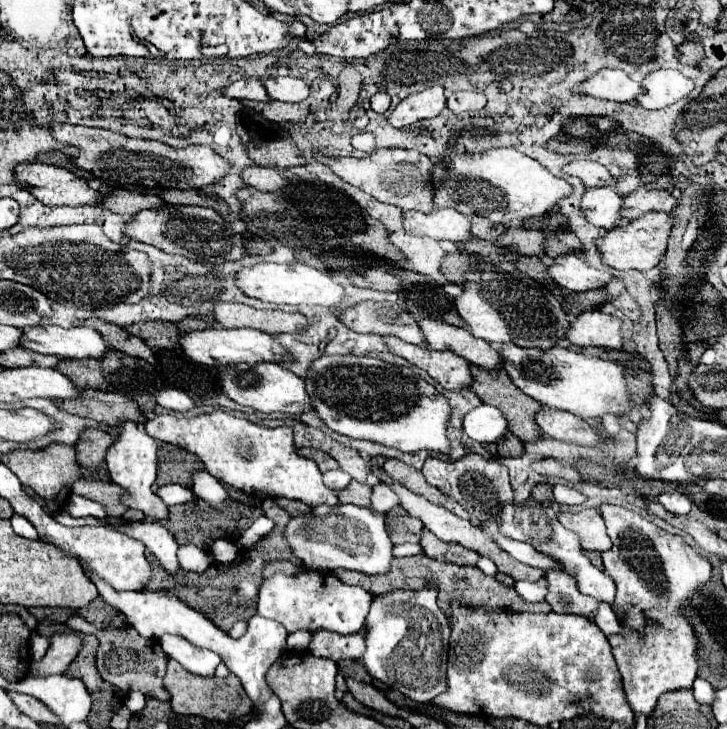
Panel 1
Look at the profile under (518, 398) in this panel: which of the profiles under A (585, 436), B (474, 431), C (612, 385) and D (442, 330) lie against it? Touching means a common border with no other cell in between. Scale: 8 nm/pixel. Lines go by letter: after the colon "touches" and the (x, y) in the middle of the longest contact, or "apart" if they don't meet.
A: touches (536, 422)
B: touches (500, 413)
C: touches (520, 389)
D: touches (485, 367)

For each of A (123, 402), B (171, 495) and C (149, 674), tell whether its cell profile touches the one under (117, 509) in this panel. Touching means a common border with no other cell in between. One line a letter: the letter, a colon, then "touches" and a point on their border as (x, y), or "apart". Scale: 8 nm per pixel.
A: apart
B: apart
C: apart

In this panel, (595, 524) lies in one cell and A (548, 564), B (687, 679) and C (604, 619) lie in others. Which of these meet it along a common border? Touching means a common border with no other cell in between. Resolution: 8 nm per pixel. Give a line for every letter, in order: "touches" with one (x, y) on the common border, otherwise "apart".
A: apart
B: touches (606, 532)
C: apart

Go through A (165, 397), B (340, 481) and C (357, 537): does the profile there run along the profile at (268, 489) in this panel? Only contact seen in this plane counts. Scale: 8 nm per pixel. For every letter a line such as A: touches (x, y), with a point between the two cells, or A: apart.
A: touches (166, 410)
B: touches (327, 485)
C: touches (326, 504)

